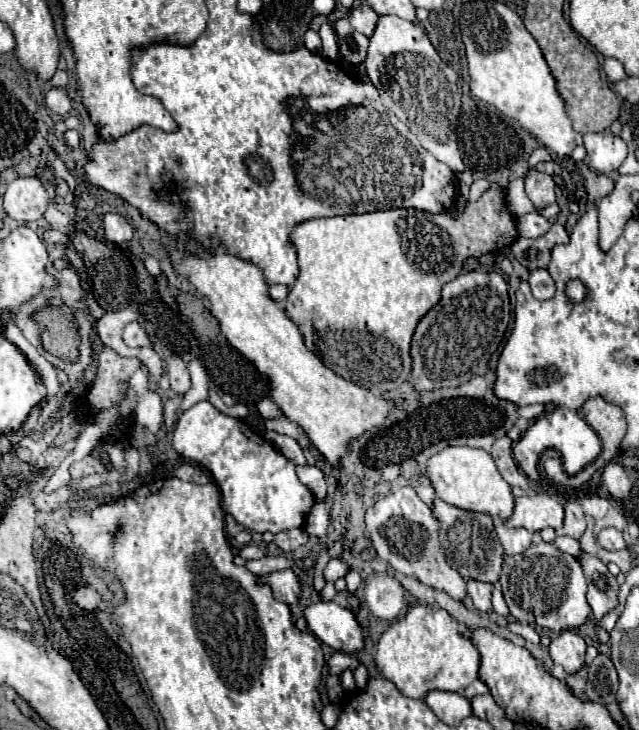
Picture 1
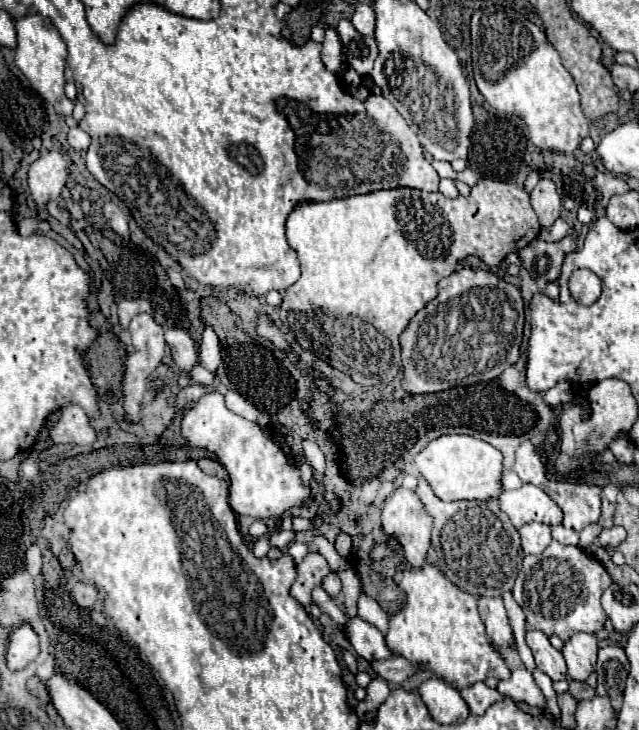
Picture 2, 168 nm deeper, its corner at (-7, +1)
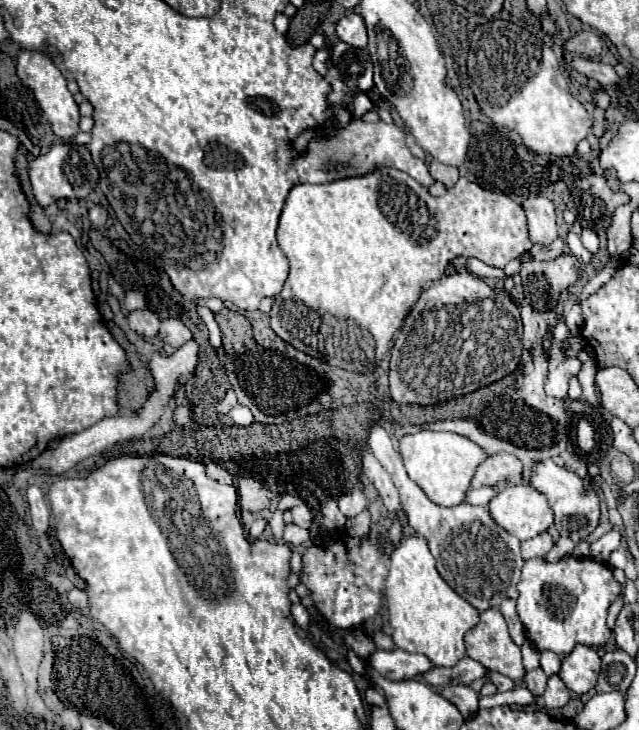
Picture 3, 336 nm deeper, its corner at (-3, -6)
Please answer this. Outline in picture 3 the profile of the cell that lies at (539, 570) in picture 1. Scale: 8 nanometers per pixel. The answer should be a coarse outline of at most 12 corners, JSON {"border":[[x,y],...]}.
{"border":[[530,559],[520,621],[540,651],[608,641],[606,563]]}

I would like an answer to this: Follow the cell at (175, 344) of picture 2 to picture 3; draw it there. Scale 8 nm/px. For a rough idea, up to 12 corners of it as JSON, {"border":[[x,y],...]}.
{"border":[[164,319],[160,337],[180,349],[192,333],[180,319]]}

